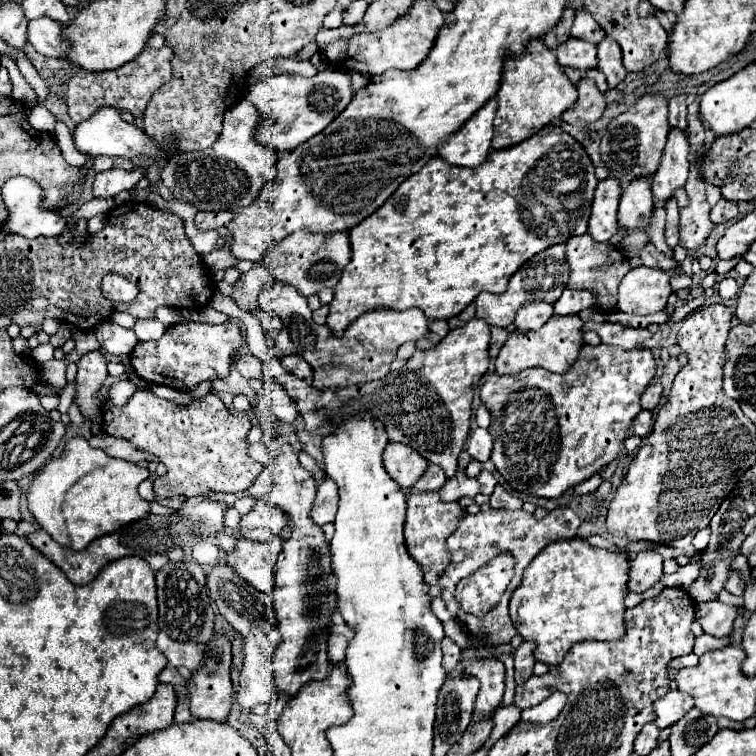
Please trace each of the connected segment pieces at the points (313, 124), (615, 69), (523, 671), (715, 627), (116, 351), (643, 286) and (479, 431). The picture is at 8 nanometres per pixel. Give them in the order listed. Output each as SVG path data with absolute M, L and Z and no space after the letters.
M325 68L313 78L303 78L297 74L277 74L263 78L249 86L249 102L259 112L259 124L255 128L255 140L263 146L271 146L277 152L295 150L299 144L307 142L311 136L325 130L339 112L345 110L353 98L351 72L337 72L337 68Z
M605 36L599 44L597 44L597 60L599 60L599 70L605 74L609 88L617 88L617 84L625 78L627 70L621 62L621 48L619 44L611 38Z
M521 642L517 650L513 650L513 660L515 660L515 680L527 680L533 674L533 664L535 664L535 644L533 642Z
M709 600L709 602L699 602L697 604L697 622L703 626L703 630L711 636L723 638L731 634L733 630L733 620L737 618L739 608L723 604L719 600Z
M103 320L93 328L93 334L97 336L99 344L113 356L129 356L129 352L139 342L135 332L129 328L123 328L111 320Z
M631 268L619 284L619 310L627 314L651 314L665 308L671 294L669 274L659 268Z
M475 428L467 440L467 452L479 460L479 462L485 462L489 460L491 456L491 450L493 450L493 438L489 436L487 430L483 428Z

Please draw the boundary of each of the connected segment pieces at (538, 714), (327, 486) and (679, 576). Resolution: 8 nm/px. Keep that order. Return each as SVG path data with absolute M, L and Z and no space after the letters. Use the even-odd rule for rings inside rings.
M553 692L541 704L525 708L521 712L521 720L529 724L545 724L545 722L555 720L555 716L561 712L563 706L565 706L565 696L561 692Z
M325 478L319 486L317 486L317 496L313 502L313 510L311 510L311 518L315 524L323 526L327 522L333 522L333 516L337 512L337 484L333 484L333 480Z
M687 564L687 566L681 566L677 572L673 574L663 574L663 586L679 586L679 588L687 588L697 576L699 576L699 564Z

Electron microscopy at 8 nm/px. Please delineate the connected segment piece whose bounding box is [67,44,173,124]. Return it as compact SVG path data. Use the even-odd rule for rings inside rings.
M169 44L161 48L151 48L147 46L135 60L127 62L125 66L117 70L105 70L105 72L85 72L81 66L71 64L73 76L69 78L69 90L67 90L67 104L69 104L69 116L77 124L85 118L89 118L101 104L109 104L115 108L123 108L131 112L133 116L141 118L149 98L153 92L167 82L171 76L171 58L173 58L173 48Z

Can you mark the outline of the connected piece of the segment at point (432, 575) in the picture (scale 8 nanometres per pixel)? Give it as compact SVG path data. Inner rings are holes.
M417 492L407 494L407 518L405 518L405 544L409 554L417 560L423 570L424 580L429 586L436 585L441 575L441 568L449 562L445 540L453 530L457 530L461 518L467 514L461 504L451 502L443 504L437 492Z

